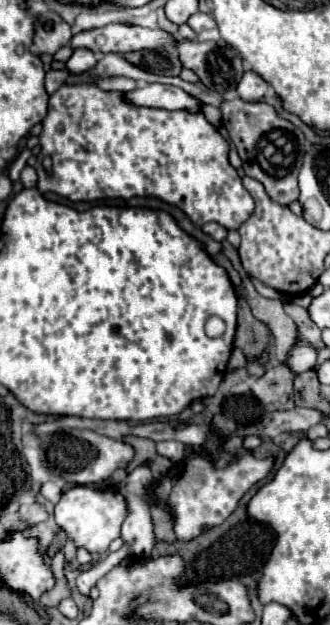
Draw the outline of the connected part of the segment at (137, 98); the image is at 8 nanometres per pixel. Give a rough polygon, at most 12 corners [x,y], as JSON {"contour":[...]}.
{"contour":[[173,85],[127,91],[135,107],[199,111],[199,101]]}

